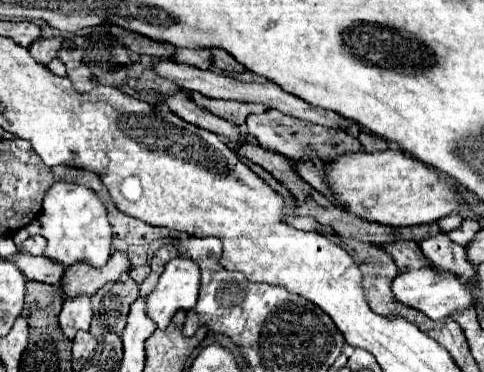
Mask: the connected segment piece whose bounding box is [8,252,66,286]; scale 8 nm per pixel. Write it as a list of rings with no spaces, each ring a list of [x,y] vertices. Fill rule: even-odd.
[[[18,252],[18,254],[10,256],[8,260],[16,262],[28,280],[36,280],[36,282],[46,282],[46,284],[58,286],[66,272],[66,268],[62,264],[58,264],[46,256],[32,256],[32,254]]]

